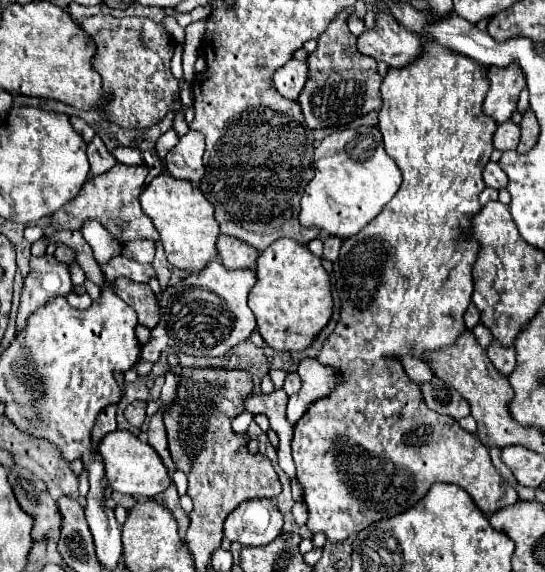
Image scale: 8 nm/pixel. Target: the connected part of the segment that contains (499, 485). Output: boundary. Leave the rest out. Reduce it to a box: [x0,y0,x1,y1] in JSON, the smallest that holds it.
[292,33,520,543]

